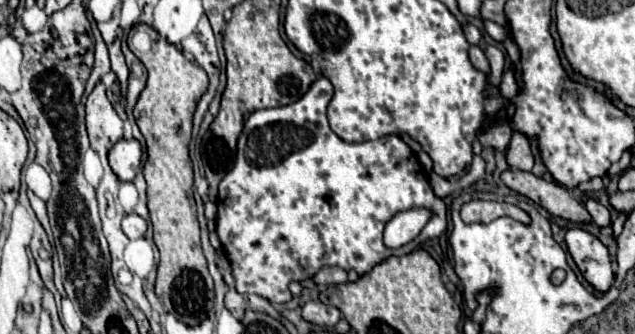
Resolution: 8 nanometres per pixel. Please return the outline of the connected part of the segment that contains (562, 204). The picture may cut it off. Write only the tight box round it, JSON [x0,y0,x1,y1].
[502,169,590,223]

